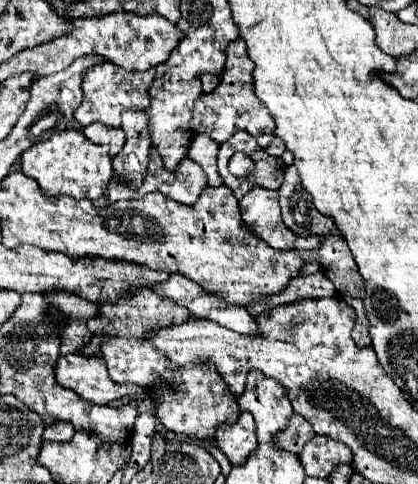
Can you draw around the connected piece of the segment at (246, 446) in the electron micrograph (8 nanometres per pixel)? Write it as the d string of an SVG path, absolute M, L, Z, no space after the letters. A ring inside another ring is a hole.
M242 411L234 423L222 423L216 427L216 445L224 451L232 467L242 465L252 449L256 449L256 425L248 411Z

